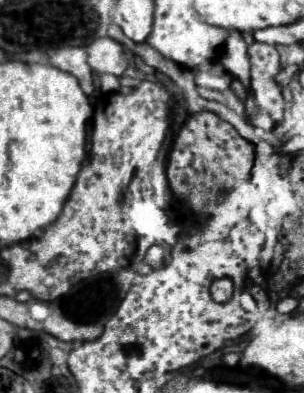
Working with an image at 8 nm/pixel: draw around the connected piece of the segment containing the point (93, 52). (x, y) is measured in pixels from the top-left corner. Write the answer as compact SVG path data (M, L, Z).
M98 38L94 40L88 48L88 64L94 74L114 74L114 76L124 76L130 60L122 44L114 42L112 38Z

